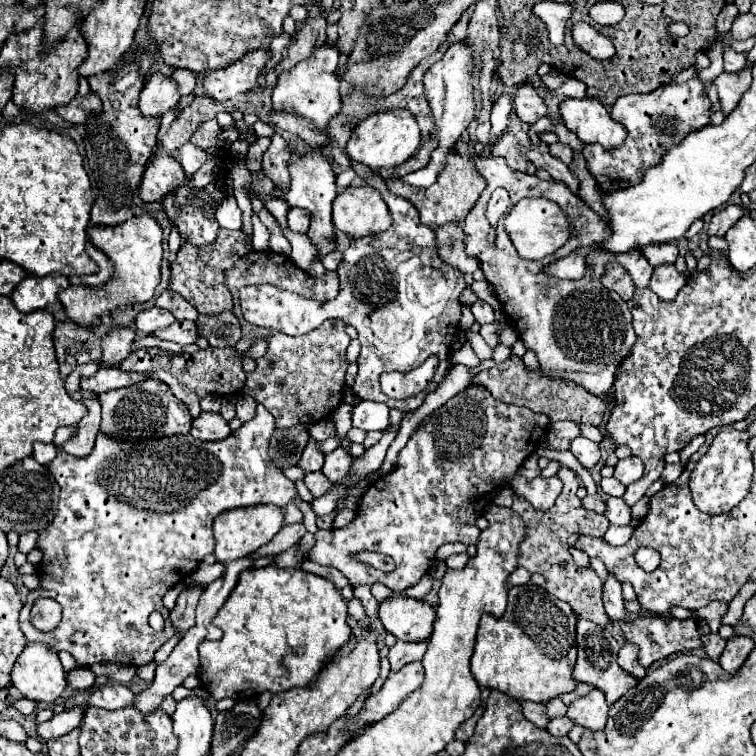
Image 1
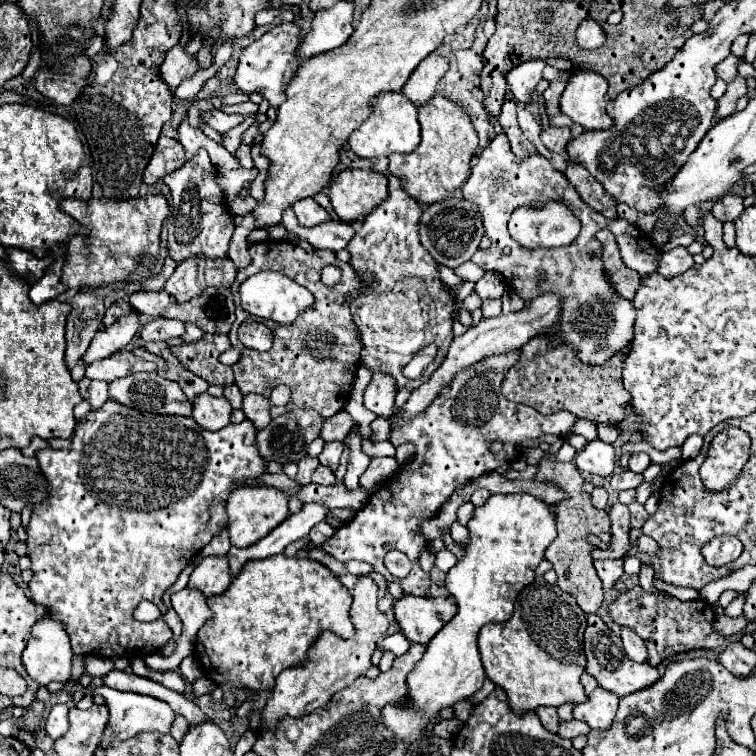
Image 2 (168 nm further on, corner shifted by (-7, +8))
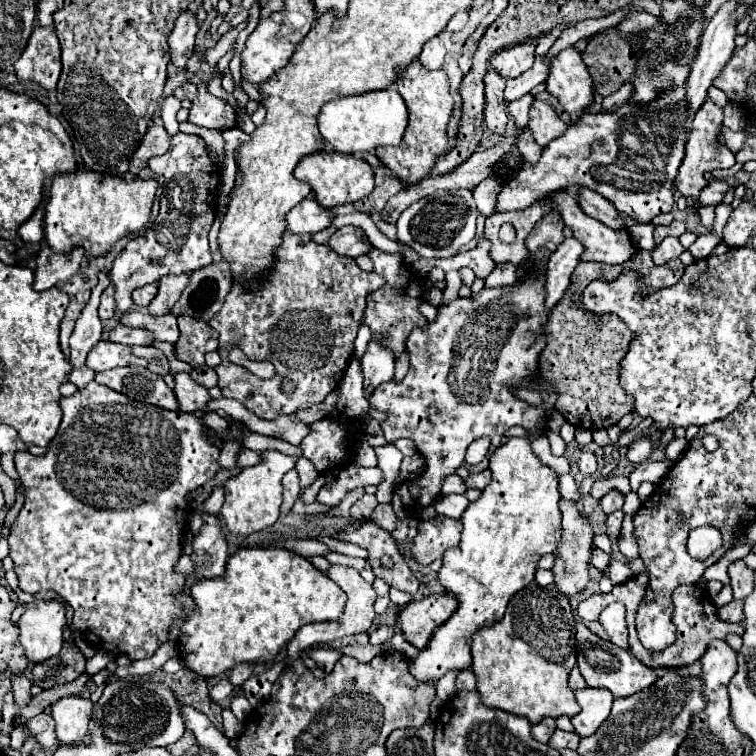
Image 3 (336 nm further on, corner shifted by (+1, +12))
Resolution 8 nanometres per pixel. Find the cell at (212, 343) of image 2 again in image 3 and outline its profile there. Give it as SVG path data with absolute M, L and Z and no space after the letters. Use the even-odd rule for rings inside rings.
M190 316L178 318L180 338L174 344L174 354L178 360L188 362L192 368L204 366L204 354L218 348L218 332L202 320L190 320Z

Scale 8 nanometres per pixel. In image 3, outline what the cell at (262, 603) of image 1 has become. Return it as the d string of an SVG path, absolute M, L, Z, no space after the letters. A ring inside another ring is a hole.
M240 548L226 564L226 576L218 580L200 580L190 588L198 612L182 626L178 650L184 664L200 676L226 676L236 664L264 664L276 658L294 638L296 630L308 622L336 622L344 614L346 594L310 560L284 548Z

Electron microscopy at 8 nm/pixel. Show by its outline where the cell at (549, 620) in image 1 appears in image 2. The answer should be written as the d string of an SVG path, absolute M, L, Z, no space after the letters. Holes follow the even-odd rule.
M534 582L526 586L514 604L514 614L508 622L502 624L486 624L478 634L478 650L482 656L482 664L486 676L506 692L510 710L514 714L534 712L540 706L562 706L566 702L580 704L586 702L584 688L580 684L580 676L586 666L584 656L584 630L586 630L586 614L576 604L576 600L560 590L558 586L546 582Z

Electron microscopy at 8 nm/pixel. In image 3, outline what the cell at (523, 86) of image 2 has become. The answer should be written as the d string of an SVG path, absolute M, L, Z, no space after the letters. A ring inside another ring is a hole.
M520 44L514 48L508 48L506 52L498 52L498 56L490 58L490 66L502 76L502 78L518 78L534 64L534 48L536 44Z

